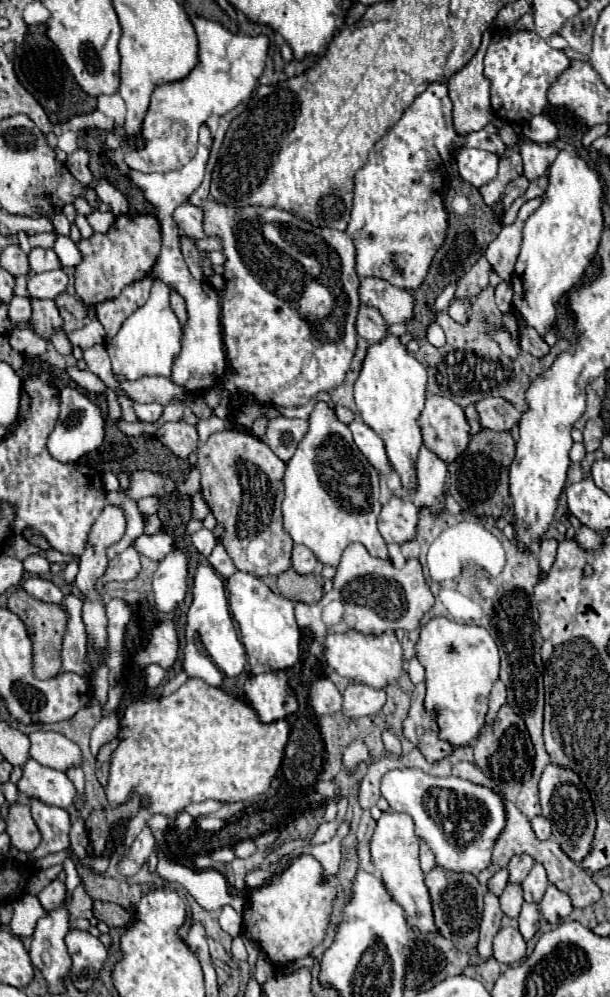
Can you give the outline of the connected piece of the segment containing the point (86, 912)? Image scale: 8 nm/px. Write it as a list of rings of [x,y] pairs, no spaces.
[[[79,884],[75,888],[75,892],[71,892],[71,898],[65,902],[65,908],[71,916],[71,924],[75,924],[77,918],[91,918],[93,916],[93,908],[91,908],[91,896],[87,892],[87,888],[83,884]]]

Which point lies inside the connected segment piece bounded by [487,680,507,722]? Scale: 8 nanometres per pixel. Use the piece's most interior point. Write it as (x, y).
(498, 695)

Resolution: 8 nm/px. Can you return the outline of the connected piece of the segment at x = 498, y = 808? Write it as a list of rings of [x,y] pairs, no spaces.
[[[401,768],[401,770],[389,770],[383,776],[381,794],[389,802],[391,810],[407,812],[415,820],[415,832],[421,840],[427,842],[427,846],[435,854],[435,862],[439,868],[449,872],[469,872],[477,876],[481,870],[485,870],[491,864],[493,844],[505,826],[505,808],[497,792],[455,776],[437,778],[425,774],[421,768]]]

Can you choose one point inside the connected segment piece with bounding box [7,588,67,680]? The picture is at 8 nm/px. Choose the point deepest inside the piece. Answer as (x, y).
(46, 623)

